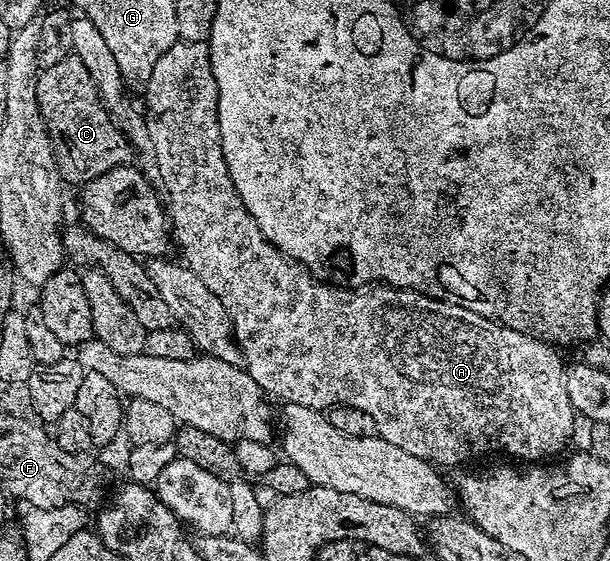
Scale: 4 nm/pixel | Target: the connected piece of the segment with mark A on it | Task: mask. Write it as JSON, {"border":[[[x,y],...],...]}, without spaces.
{"border":[[[181,41],[175,44],[171,50],[167,51],[162,57],[162,61],[158,61],[158,65],[154,67],[154,73],[150,81],[146,85],[146,92],[148,91],[148,111],[146,107],[146,118],[148,121],[148,132],[150,133],[150,141],[154,141],[154,157],[158,165],[158,173],[160,174],[160,183],[164,191],[168,194],[168,207],[166,203],[166,215],[170,220],[170,235],[176,243],[180,246],[180,251],[184,254],[183,262],[190,268],[190,270],[200,278],[202,285],[206,285],[206,289],[210,289],[210,293],[214,293],[214,297],[218,297],[218,301],[222,301],[222,305],[226,305],[226,313],[230,317],[232,327],[235,328],[237,336],[240,341],[240,349],[242,352],[242,363],[248,371],[250,377],[257,382],[257,385],[267,393],[269,396],[277,395],[278,398],[284,399],[285,404],[293,403],[294,405],[302,405],[306,409],[314,409],[315,411],[327,412],[333,407],[353,407],[354,409],[362,409],[362,413],[370,413],[370,417],[374,417],[374,421],[378,425],[378,436],[387,441],[390,445],[394,445],[398,449],[406,449],[406,453],[410,453],[414,457],[418,457],[422,461],[433,465],[444,467],[460,467],[463,463],[472,463],[475,459],[484,459],[487,455],[505,455],[508,459],[521,459],[524,463],[532,463],[528,465],[540,465],[543,459],[552,459],[568,442],[572,439],[572,434],[576,431],[576,422],[578,416],[576,410],[572,408],[570,401],[570,393],[566,393],[566,381],[564,376],[566,374],[566,363],[563,363],[558,356],[555,355],[555,350],[549,349],[547,346],[541,345],[536,341],[529,341],[527,338],[521,337],[507,329],[501,329],[496,325],[489,325],[484,321],[473,321],[471,318],[465,317],[463,314],[451,315],[448,311],[439,311],[436,305],[428,305],[432,307],[388,307],[392,303],[393,290],[384,285],[379,288],[380,292],[377,295],[355,295],[352,291],[347,291],[344,287],[331,287],[333,284],[328,281],[317,281],[309,272],[305,271],[303,267],[289,261],[282,252],[276,250],[274,244],[266,241],[266,237],[262,233],[262,229],[258,229],[258,225],[254,221],[254,217],[250,217],[250,213],[246,209],[246,205],[242,205],[242,197],[238,197],[238,193],[234,189],[234,185],[230,181],[230,169],[226,169],[226,161],[224,154],[220,148],[220,134],[218,133],[218,85],[214,81],[214,73],[210,65],[210,57],[208,56],[208,44],[204,41]]]}

